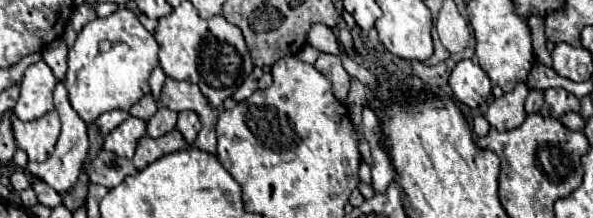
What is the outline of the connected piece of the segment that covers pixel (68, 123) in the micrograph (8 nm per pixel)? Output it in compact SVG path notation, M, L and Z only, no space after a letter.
M63 82L57 84L55 88L55 108L59 112L59 116L63 118L63 128L61 128L61 136L59 142L55 146L55 152L45 160L45 162L29 162L27 164L27 172L29 174L37 174L41 180L45 180L49 186L53 186L59 194L65 194L73 188L73 184L77 182L77 176L83 168L83 162L87 158L87 150L89 150L89 140L87 140L87 124L81 120L81 116L71 108L69 98L67 98L67 90L63 86Z

